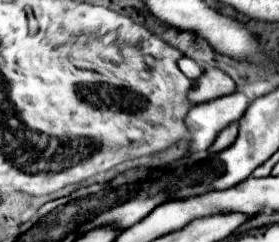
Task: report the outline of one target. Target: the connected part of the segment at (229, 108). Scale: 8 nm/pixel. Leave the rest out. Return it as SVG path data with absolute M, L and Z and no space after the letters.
M234 92L204 104L196 104L186 116L186 126L190 128L192 134L190 156L202 158L204 154L208 154L208 148L214 142L216 134L230 122L240 120L248 104L250 100L242 92Z

